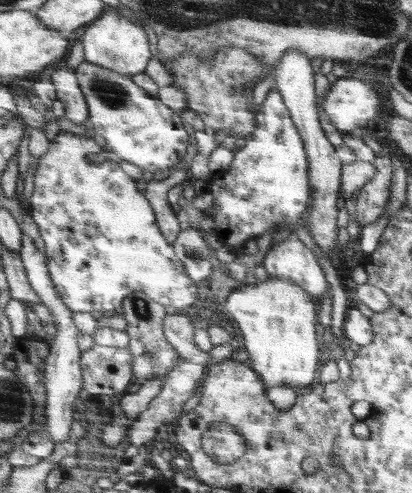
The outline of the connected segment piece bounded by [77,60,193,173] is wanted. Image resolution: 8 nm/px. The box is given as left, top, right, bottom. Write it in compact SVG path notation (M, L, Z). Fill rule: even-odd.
M84 60L77 69L80 88L84 92L91 110L91 121L96 132L107 141L107 148L120 156L123 160L133 163L142 170L150 172L167 171L176 166L188 154L193 131L182 122L179 112L167 106L157 96L149 94L142 86L132 80L132 75L120 74L115 70Z

